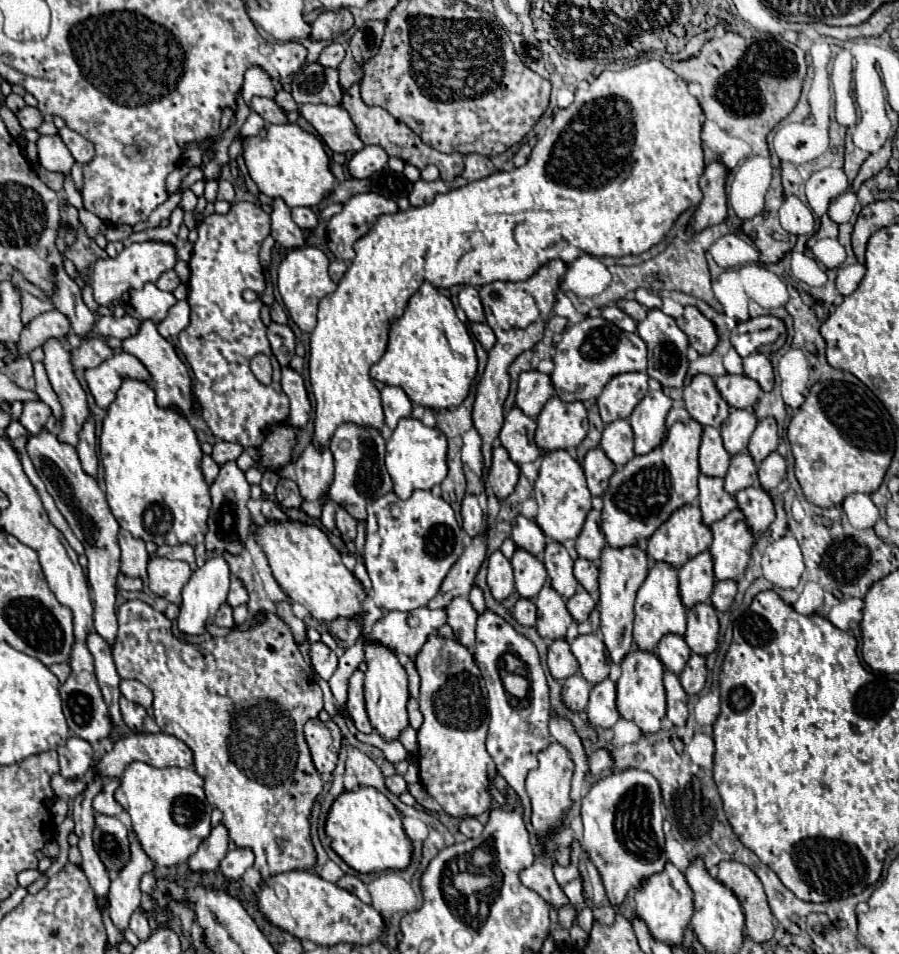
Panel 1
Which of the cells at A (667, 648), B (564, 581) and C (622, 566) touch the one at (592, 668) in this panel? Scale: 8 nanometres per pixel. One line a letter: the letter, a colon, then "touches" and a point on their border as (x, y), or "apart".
A: apart
B: apart
C: touches (605, 647)

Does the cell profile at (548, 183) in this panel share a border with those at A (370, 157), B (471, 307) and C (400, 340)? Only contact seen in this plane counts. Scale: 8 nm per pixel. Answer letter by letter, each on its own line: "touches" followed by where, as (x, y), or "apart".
A: apart
B: touches (471, 285)
C: touches (392, 326)

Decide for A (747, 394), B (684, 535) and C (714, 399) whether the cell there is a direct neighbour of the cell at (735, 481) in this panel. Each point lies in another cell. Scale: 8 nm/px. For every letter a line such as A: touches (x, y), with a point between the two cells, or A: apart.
A: apart
B: apart
C: apart

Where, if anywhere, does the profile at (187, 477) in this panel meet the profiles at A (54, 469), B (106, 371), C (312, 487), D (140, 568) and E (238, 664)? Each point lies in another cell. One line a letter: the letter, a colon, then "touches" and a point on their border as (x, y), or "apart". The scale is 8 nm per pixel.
A: touches (110, 508)
B: touches (121, 385)
C: apart
D: touches (133, 535)
E: apart

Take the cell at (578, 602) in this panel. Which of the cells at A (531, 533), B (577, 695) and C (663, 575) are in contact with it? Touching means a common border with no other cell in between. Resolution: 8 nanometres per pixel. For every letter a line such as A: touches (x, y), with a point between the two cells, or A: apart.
A: apart
B: apart
C: apart

